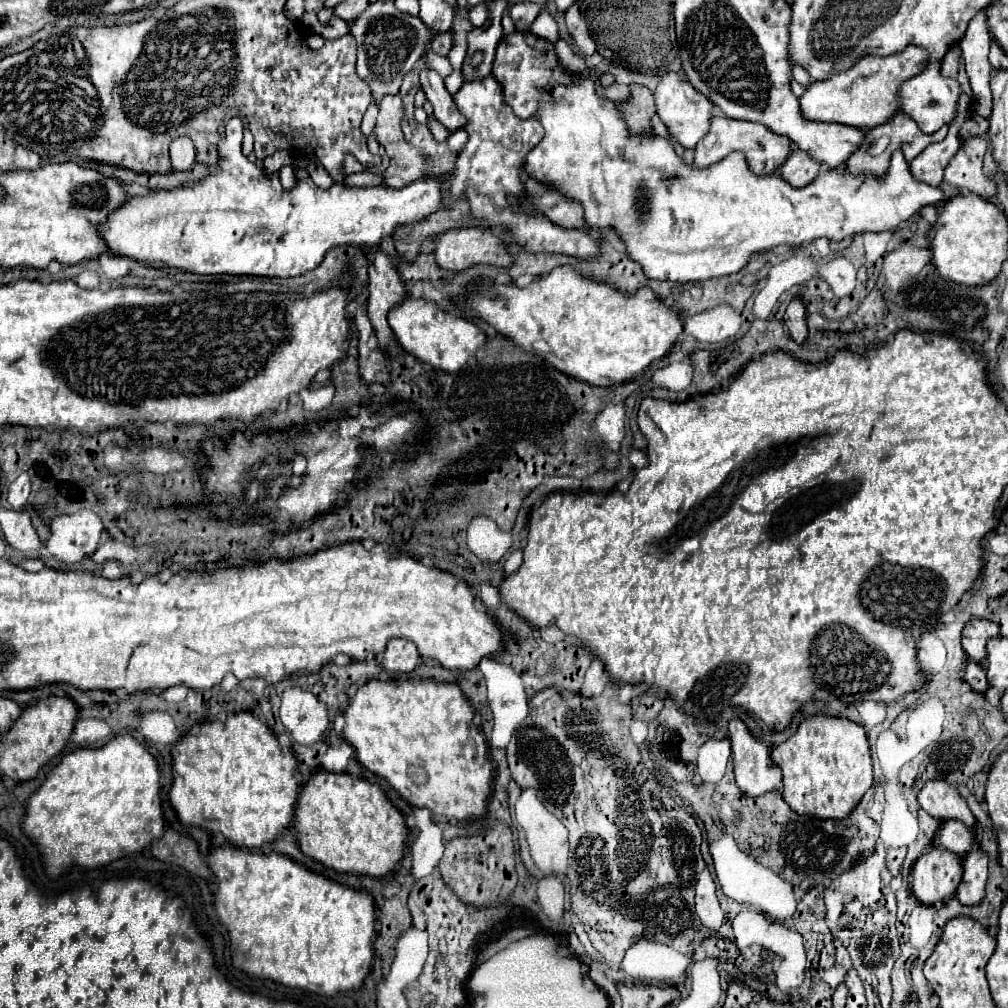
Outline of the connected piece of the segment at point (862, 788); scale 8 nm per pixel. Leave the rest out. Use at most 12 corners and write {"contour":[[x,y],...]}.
{"contour":[[814,715],[772,749],[784,801],[844,819],[872,787],[864,729]]}

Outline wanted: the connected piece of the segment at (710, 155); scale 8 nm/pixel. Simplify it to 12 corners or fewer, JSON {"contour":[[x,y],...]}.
{"contour":[[712,117],[694,149],[700,169],[732,151],[752,173],[774,173],[792,141],[760,123]]}

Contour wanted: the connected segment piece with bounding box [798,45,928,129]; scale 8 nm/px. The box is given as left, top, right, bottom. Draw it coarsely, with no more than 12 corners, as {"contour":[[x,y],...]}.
{"contour":[[910,45],[814,81],[798,99],[808,121],[876,127],[928,53]]}

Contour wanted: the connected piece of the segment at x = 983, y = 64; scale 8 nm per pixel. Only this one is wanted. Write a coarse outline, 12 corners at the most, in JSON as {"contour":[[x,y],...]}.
{"contour":[[988,7],[968,23],[960,41],[974,109],[992,111]]}

